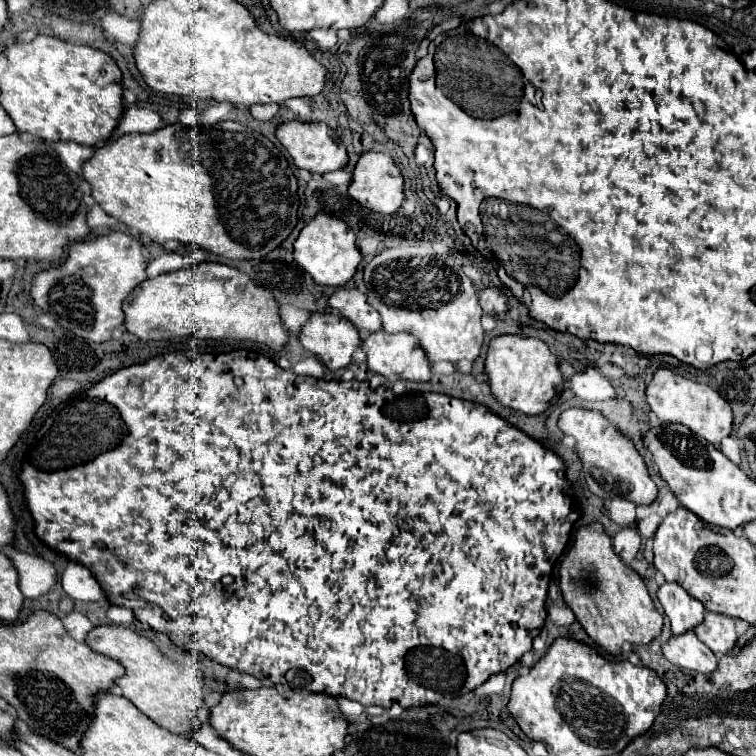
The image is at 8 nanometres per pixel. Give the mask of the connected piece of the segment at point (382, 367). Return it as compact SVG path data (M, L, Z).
M386 331L370 333L362 341L362 351L366 353L366 363L370 371L384 375L388 381L428 381L430 363L414 341L406 333L390 335Z

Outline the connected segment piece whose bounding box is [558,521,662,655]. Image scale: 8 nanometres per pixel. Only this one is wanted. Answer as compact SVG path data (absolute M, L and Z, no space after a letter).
M590 523L576 531L574 543L558 565L560 587L566 605L588 631L596 645L612 655L620 655L624 643L648 645L662 631L662 615L656 611L644 579L628 567L614 551L612 539L600 523Z

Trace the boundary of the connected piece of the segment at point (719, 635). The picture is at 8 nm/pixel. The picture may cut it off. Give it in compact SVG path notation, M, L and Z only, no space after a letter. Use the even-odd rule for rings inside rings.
M706 611L704 621L694 627L694 633L702 643L706 643L714 653L720 655L728 653L738 639L732 617L722 613L710 613L710 611Z

